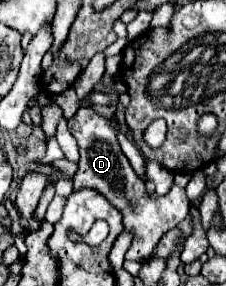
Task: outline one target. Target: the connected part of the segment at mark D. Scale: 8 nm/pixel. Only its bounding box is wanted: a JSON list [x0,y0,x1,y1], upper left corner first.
[69,104,189,260]

